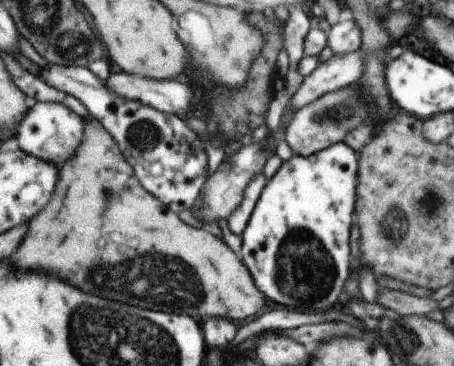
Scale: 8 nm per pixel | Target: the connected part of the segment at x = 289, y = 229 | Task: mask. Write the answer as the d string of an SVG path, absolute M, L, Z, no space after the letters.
M344 142L335 143L308 157L293 155L282 161L265 185L241 233L241 258L247 264L256 287L274 306L299 311L325 311L338 299L348 275L348 229L352 223L356 159Z

